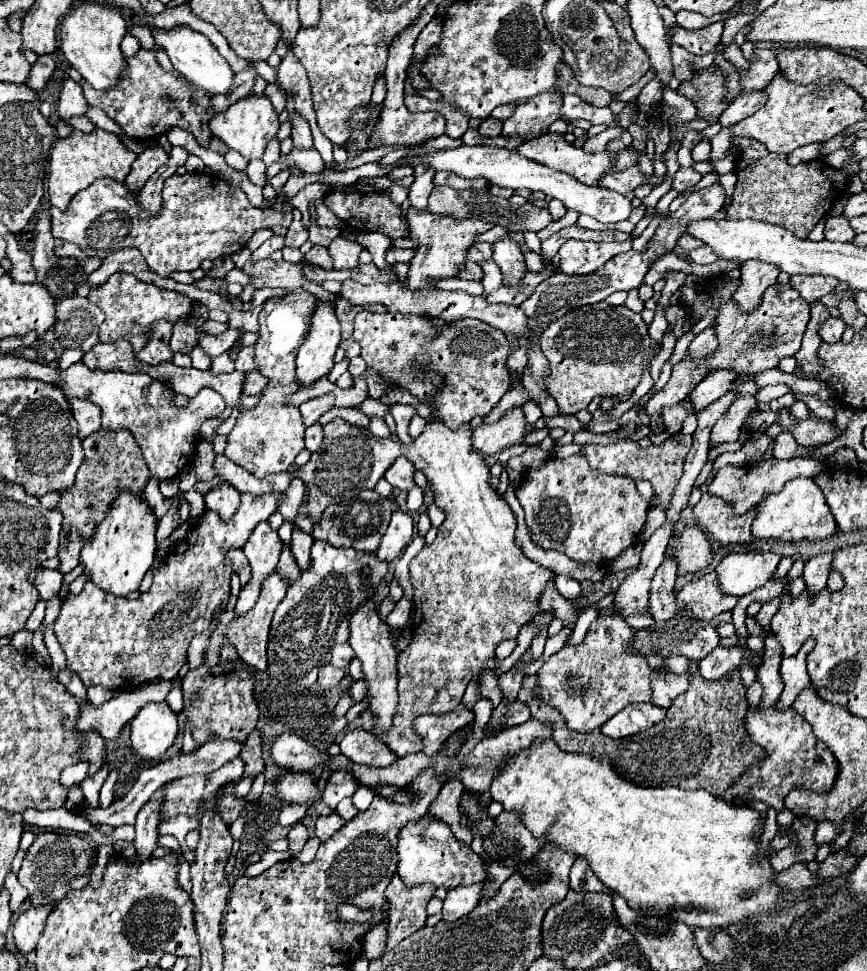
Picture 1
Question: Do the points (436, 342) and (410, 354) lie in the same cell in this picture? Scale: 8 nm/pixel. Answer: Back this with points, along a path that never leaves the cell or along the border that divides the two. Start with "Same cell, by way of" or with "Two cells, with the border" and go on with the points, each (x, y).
Same cell, by way of (411, 352)

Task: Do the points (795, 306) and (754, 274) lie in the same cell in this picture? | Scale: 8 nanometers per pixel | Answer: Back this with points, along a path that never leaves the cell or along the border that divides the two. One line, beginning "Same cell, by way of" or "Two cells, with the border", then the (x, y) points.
Two cells, with the border (756, 311), (762, 305), (763, 295), (766, 293), (766, 290), (775, 285), (775, 283), (778, 283)

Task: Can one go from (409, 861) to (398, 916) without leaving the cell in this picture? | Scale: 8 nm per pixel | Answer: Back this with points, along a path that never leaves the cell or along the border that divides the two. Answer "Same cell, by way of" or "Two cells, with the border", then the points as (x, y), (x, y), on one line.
Two cells, with the border (397, 874), (403, 880), (403, 883), (406, 883), (408, 886), (419, 886), (423, 883), (428, 883), (431, 885), (435, 885), (436, 888)

